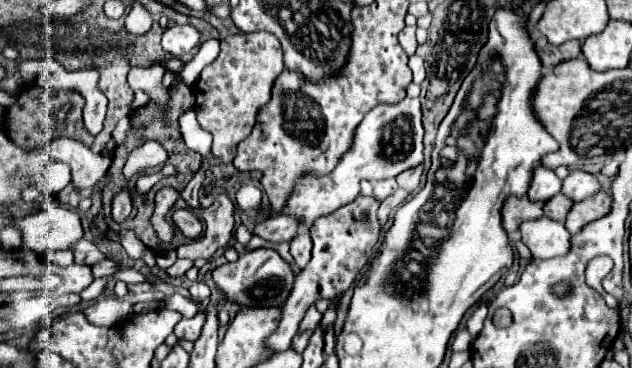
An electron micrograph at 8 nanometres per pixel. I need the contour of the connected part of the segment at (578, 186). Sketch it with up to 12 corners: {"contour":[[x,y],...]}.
{"contour":[[570,172],[562,194],[572,202],[594,196],[602,186],[596,176]]}

